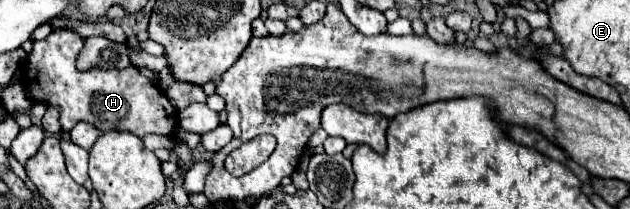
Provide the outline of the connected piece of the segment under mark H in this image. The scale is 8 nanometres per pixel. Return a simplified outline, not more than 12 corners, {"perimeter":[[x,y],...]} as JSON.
{"perimeter":[[82,38],[34,42],[22,84],[62,130],[174,136],[178,110],[138,68],[78,72]]}

